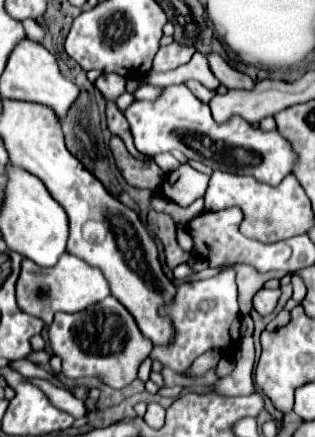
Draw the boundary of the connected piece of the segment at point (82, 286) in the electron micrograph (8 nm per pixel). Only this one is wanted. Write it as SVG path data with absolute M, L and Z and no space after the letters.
M64 254L54 268L40 268L32 260L24 260L22 272L20 272L20 278L18 278L16 296L18 296L18 306L24 312L28 312L28 314L44 320L46 324L50 324L52 316L56 312L86 310L88 306L108 298L110 292L112 290L106 282L104 274L98 268L88 266L84 260L76 258L74 254Z

